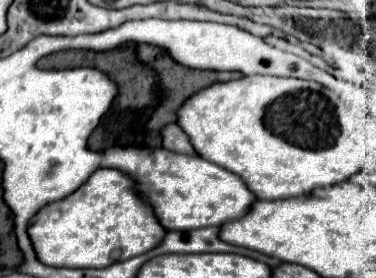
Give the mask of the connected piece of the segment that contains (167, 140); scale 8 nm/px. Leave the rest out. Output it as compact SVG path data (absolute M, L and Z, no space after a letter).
M168 124L162 130L162 146L170 152L176 154L196 154L188 136L182 132L182 128L178 124Z

